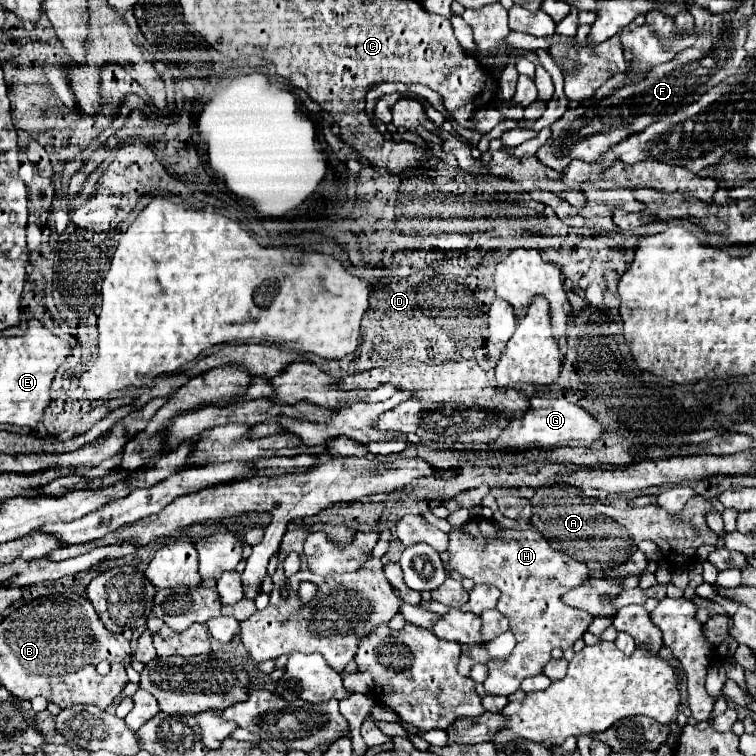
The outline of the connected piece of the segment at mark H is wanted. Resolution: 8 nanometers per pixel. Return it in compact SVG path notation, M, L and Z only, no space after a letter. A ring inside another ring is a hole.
M468 520L448 532L450 560L444 564L448 572L460 572L476 584L494 584L500 590L498 610L508 618L510 632L516 636L516 648L506 660L488 660L488 678L484 680L486 694L510 696L520 688L526 676L536 676L550 660L552 648L568 650L586 632L592 616L584 610L566 606L560 596L564 590L578 586L588 578L590 570L574 558L560 554L548 546L548 540L538 530L500 528L494 520Z

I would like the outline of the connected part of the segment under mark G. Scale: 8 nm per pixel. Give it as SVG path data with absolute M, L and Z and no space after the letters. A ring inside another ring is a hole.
M532 398L530 408L520 420L512 420L510 426L490 444L492 450L526 450L530 446L556 448L566 440L586 440L588 444L602 440L606 434L602 420L594 418L582 406L576 406L564 398Z

